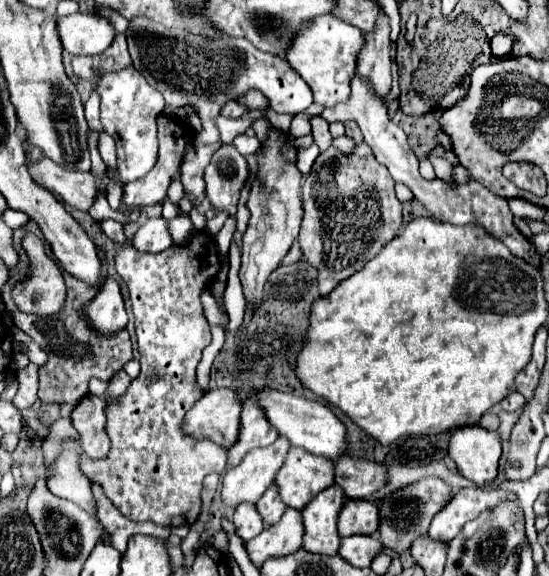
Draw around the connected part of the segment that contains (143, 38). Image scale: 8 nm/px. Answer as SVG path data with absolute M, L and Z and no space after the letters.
M134 17L126 29L128 51L134 67L142 77L158 89L168 105L194 107L202 119L202 131L198 139L202 143L214 143L220 139L216 117L228 101L236 101L250 89L258 89L276 113L302 113L312 103L312 91L304 85L304 79L284 61L284 57L262 53L246 39L236 37L200 37L188 33L184 27L164 27L144 17Z

